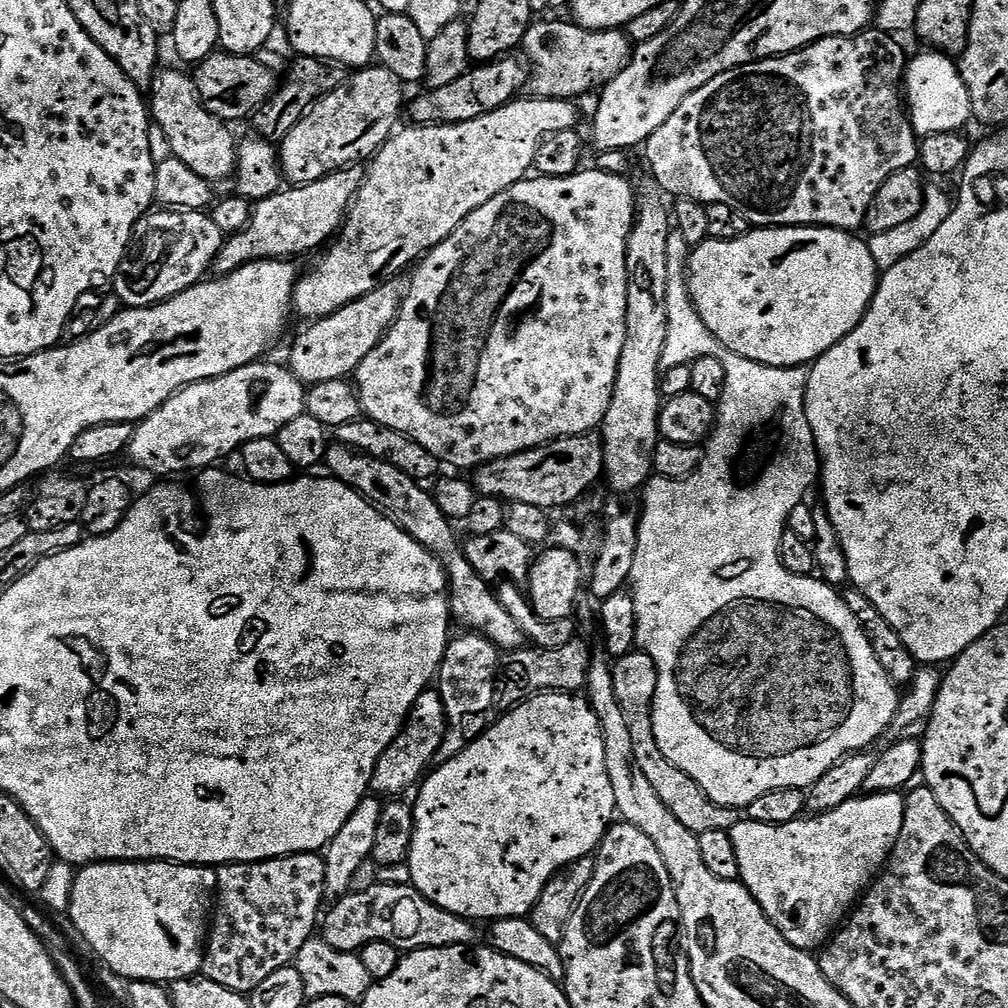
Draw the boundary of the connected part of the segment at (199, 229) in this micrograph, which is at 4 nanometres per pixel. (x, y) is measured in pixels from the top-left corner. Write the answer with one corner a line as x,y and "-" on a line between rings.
149,211
132,231
132,242
116,271
114,295
124,308
149,308
174,298
209,275
225,239
225,232
214,226
207,211

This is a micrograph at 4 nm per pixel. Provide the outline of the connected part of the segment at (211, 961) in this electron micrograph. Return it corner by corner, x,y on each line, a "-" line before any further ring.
296,852
292,856
279,856
273,860
259,860
258,862
246,862
245,864
221,864
216,868
216,891
214,893
214,915
210,920
210,935
206,940
206,955
202,965
203,979
210,982
218,982
218,986
226,986
226,990
251,994
258,985
274,970
282,970
289,967
295,961
298,950
302,950
304,943
313,939
315,930
318,928
318,921
322,916
322,909
325,907
326,893
326,866
323,855
315,852

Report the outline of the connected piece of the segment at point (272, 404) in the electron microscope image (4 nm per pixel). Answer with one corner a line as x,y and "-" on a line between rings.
257,362
255,364
247,364
246,366
238,366
238,370
230,370
230,374
222,374
218,378
210,378
209,380
200,380
196,384
188,384
185,388
175,392
165,404
158,410
154,410
146,419
139,421
132,429
132,440
126,449
126,456
129,456
134,463
140,468
145,468
148,472
153,472
156,476
176,476
179,472
199,473
201,470
208,470
213,467
215,460
220,460
223,456
235,453
244,447
246,442
250,442
254,438
266,438
271,436
275,438
282,430
282,426
286,426
286,422
290,422
293,418
298,418
306,410
306,385
292,373
292,369
280,364
264,364
265,362

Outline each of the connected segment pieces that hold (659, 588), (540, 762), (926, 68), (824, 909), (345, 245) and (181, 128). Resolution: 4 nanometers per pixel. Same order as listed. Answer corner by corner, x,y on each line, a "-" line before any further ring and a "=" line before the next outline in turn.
673,235
672,244
668,248
668,287
666,288
666,318
668,319
668,325
666,326
666,350
662,350
662,365
678,366
679,364
691,364
692,361
703,356
717,356
722,362
722,366
726,366
726,390
722,394
718,405
718,419
715,429
704,448
704,463
701,464
700,469
693,476
686,477
685,480
671,480
665,476
653,475
643,489
644,509
638,512
638,550
634,554
634,570
632,571
630,581
630,591
634,598
634,606
638,606
638,638
636,639
636,643
639,651
650,654
650,658
654,658
654,662
658,666
658,690
654,694
654,702
652,703
654,738
658,738
658,747
662,749
662,754
666,754
666,758
670,762
674,762
674,766
678,766
678,770
690,774
690,778
694,778
694,782
698,782
698,786
702,786
702,790
706,790
706,794
714,802
718,802
727,808
744,810
747,809
750,802
754,802
754,798
762,798
762,794
766,794
770,790
782,790
783,788
811,789
812,785
820,781
822,774
826,774
826,770
833,768
839,760
843,760
845,756
852,755
853,752
863,752
871,749
873,747
871,744
880,736
880,724
884,724
884,726
891,725
893,718
895,718
896,707
900,704
900,696
898,695
897,685
892,683
892,679
888,677
886,670
882,670
882,662
878,662
878,658
868,641
868,635
864,633
864,628
858,626
858,618
854,618
854,614
850,614
843,595
837,589
833,588
831,584
825,584
823,579
817,578
815,575
799,576
798,574
790,574
790,570
786,570
786,566
780,561
780,543
786,531
790,510
794,510
794,506
801,504
805,497
807,497
804,495
807,494
808,487
814,482
817,483
820,474
820,455
816,453
814,434
810,430
808,419
806,418
806,410
804,409
808,368
804,366
798,368
775,368
774,366
766,366
765,364
754,362
750,358
742,358
728,348
723,348
718,342
718,338
714,338
714,334
710,334
706,322
702,322
702,318
698,314
698,310
694,306
691,296
688,295
687,275
689,255
689,245
685,244
683,238
680,236
=
542,692
519,701
501,720
500,717
493,719
487,730
477,740
470,742
470,746
466,746
458,758
450,758
450,762
433,767
425,775
416,794
412,810
414,842
410,846
406,865
406,871
415,881
414,886
430,902
442,906
442,910
457,912
459,916
469,918
481,916
485,922
515,916
527,917
534,902
538,902
538,894
542,894
546,882
550,882
550,878
557,872
565,871
578,858
593,855
617,815
614,786
610,786
610,774
606,774
606,746
602,742
600,723
587,699
571,692
=
924,50
921,56
907,61
902,81
906,93
906,111
917,137
943,132
960,132
967,120
973,119
970,94
962,78
957,61
951,55
935,50
=
873,792
855,796
829,812
812,814
782,826
742,818
730,830
738,854
739,881
760,903
760,909
783,934
786,942
795,948
819,949
845,923
866,885
875,880
887,865
898,842
898,834
902,834
903,817
904,796
900,792
=
545,96
524,99
512,100
470,122
401,127
389,136
379,152
371,157
364,185
352,199
343,228
327,245
323,253
324,261
313,272
305,276
303,273
297,279
292,290
295,315
300,315
304,322
321,320
342,310
342,306
370,294
370,290
389,283
407,264
415,265
421,257
440,245
469,214
478,210
478,206
486,206
490,198
498,198
502,190
510,190
510,186
525,179
533,171
536,155
547,136
579,125
580,112
573,101
=
160,70
152,77
150,85
151,92
151,119
158,126
162,126
162,130
166,133
166,138
170,138
170,150
173,157
186,162
186,166
190,166
190,170
194,170
194,174
198,174
198,178
208,181
213,186
219,186
223,180
228,180
231,176
233,179
238,172
237,137
232,137
232,132
228,129
231,127
225,121
218,119
214,114
210,114
210,110
206,110
206,106
196,94
195,79
189,73
187,76
184,72
164,72
164,70

